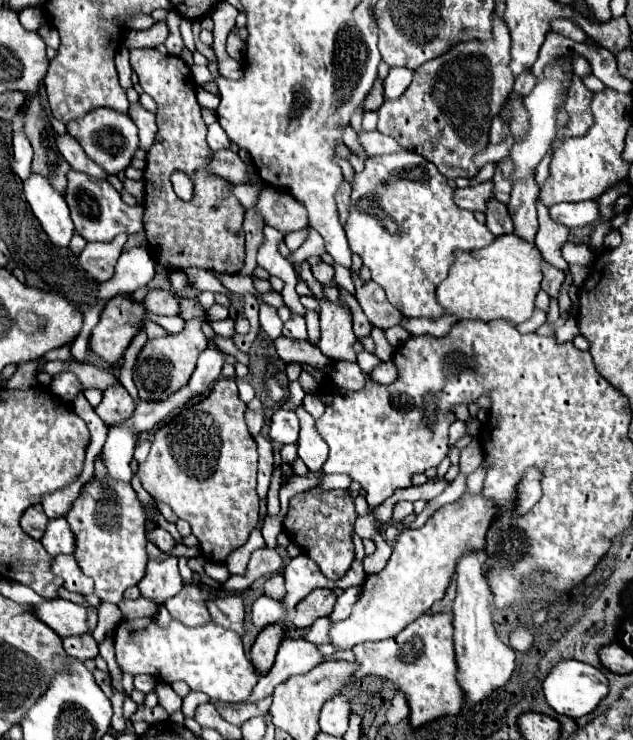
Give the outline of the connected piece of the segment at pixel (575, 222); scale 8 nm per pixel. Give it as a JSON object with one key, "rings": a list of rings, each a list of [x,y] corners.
{"rings":[[[588,200],[588,202],[576,202],[576,204],[554,204],[550,208],[550,218],[556,224],[564,224],[568,228],[576,228],[576,226],[586,226],[590,222],[594,222],[598,216],[598,206],[596,202]]]}

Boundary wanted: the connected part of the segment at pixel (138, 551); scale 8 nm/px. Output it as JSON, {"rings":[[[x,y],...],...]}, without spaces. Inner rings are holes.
{"rings":[[[102,458],[96,460],[94,474],[96,478],[92,480],[90,486],[86,486],[84,494],[78,496],[72,510],[66,514],[66,520],[76,536],[74,556],[78,560],[78,566],[82,568],[84,574],[90,574],[90,578],[96,584],[94,594],[102,602],[118,604],[122,600],[124,590],[136,586],[146,574],[146,562],[148,562],[148,554],[144,550],[146,514],[130,484],[128,492],[126,490],[118,492],[108,486],[116,482],[108,478]]]}

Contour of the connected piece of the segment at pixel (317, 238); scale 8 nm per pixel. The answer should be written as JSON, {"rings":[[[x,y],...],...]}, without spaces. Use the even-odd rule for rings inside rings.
{"rings":[[[310,226],[307,227],[310,230],[310,236],[306,238],[306,242],[292,254],[292,260],[296,262],[304,262],[306,258],[310,256],[322,256],[326,252],[326,246],[324,246],[324,240],[318,232],[314,232]]]}

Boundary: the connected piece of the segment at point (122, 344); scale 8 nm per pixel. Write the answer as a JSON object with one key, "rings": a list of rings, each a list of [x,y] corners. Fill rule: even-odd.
{"rings":[[[126,294],[114,296],[102,310],[100,322],[88,340],[88,348],[108,364],[114,364],[122,358],[144,318],[146,310],[142,304],[132,302]]]}

